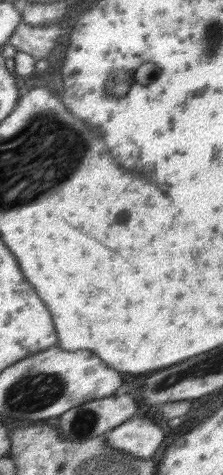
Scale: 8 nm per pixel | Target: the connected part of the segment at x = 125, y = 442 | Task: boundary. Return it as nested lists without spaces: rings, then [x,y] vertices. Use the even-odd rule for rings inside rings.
[[[130,419],[105,435],[108,447],[124,451],[126,455],[138,459],[150,459],[160,447],[160,441],[166,433],[160,425],[152,423],[150,419]]]

